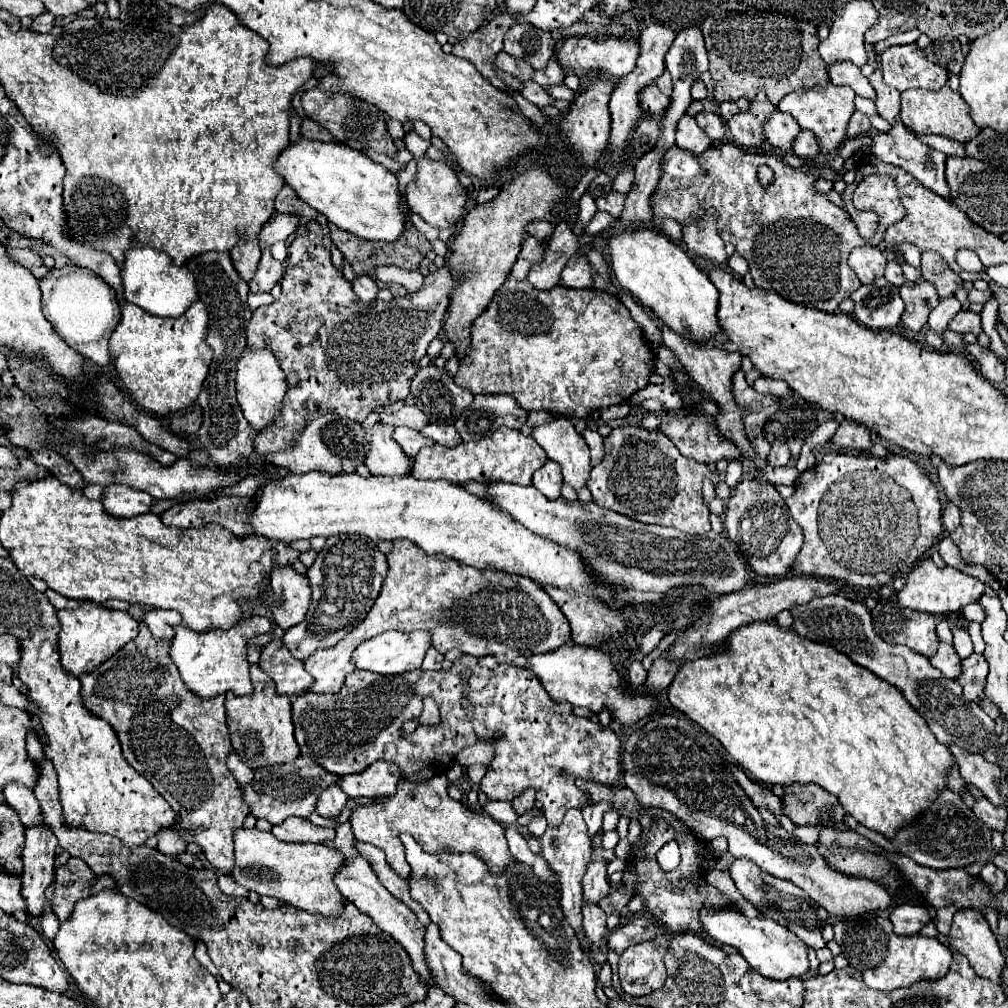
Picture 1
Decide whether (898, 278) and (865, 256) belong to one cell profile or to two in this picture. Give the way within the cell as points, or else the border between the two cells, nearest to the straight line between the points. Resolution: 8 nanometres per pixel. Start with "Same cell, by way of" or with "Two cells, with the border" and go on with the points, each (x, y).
Two cells, with the border (884, 277), (885, 268), (887, 262), (889, 261), (889, 258)

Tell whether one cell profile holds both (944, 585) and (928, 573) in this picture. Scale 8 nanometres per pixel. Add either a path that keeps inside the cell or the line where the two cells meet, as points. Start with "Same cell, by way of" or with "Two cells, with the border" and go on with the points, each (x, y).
Same cell, by way of (938, 577)

